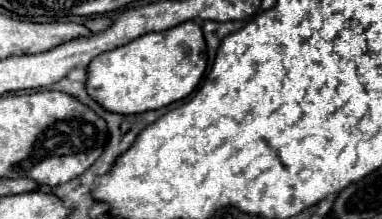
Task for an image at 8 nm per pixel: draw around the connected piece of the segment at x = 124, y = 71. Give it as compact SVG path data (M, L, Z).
M185 21L161 33L147 33L131 43L105 51L87 67L87 93L107 111L131 115L149 109L161 109L189 97L205 69L207 45L203 29L195 21Z

